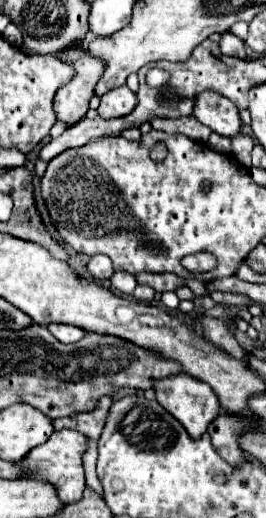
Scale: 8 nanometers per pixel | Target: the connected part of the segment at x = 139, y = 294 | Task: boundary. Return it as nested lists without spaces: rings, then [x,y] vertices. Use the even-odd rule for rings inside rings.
[[[137,285],[133,291],[133,297],[141,303],[149,303],[153,299],[153,295],[155,295],[155,291],[149,285]]]

